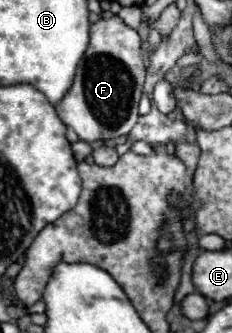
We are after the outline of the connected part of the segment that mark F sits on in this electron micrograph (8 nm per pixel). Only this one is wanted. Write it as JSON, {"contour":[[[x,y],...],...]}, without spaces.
{"contour":[[[112,16],[108,20],[100,18],[96,24],[90,26],[90,46],[84,54],[84,58],[78,64],[76,78],[64,100],[56,106],[56,112],[60,120],[70,126],[80,140],[84,142],[96,142],[96,140],[110,140],[118,136],[130,134],[138,120],[138,102],[140,94],[144,88],[144,76],[146,76],[146,66],[142,60],[142,50],[140,50],[140,36],[134,28],[124,24],[118,16]]]}

